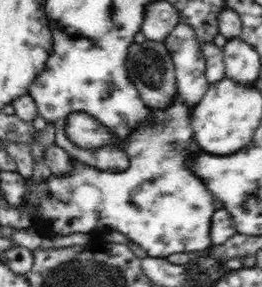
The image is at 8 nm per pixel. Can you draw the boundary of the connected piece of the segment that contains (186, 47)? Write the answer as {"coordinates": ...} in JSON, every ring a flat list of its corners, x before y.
{"coordinates":[[181,21,164,39,164,45,175,66,177,95,186,106,193,108,209,89,202,45,196,39,192,27]]}

